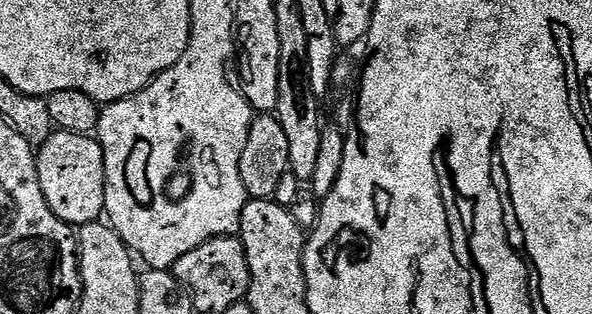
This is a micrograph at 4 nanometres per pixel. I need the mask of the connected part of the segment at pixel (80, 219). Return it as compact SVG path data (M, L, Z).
M54 130L36 152L39 185L47 205L70 228L96 223L105 210L105 162L103 149L92 134L76 135Z

